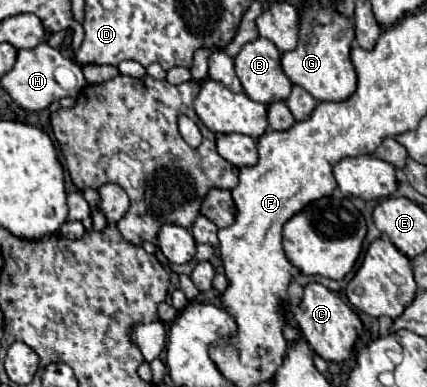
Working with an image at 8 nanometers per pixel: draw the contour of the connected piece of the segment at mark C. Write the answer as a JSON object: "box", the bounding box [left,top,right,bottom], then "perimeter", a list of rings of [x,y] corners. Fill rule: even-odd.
{"box":[295,282,363,362],"perimeter":[[[311,282],[303,290],[301,304],[295,308],[295,320],[307,338],[309,346],[327,362],[343,362],[351,356],[359,330],[363,328],[357,312],[345,304],[333,290],[325,288],[323,284]]]}

